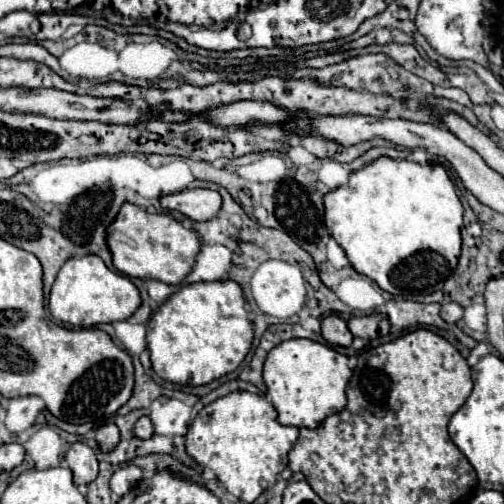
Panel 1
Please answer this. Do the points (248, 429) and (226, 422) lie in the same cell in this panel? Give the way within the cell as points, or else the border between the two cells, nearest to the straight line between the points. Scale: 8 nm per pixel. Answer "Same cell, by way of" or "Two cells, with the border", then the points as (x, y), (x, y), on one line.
Same cell, by way of (237, 426)

